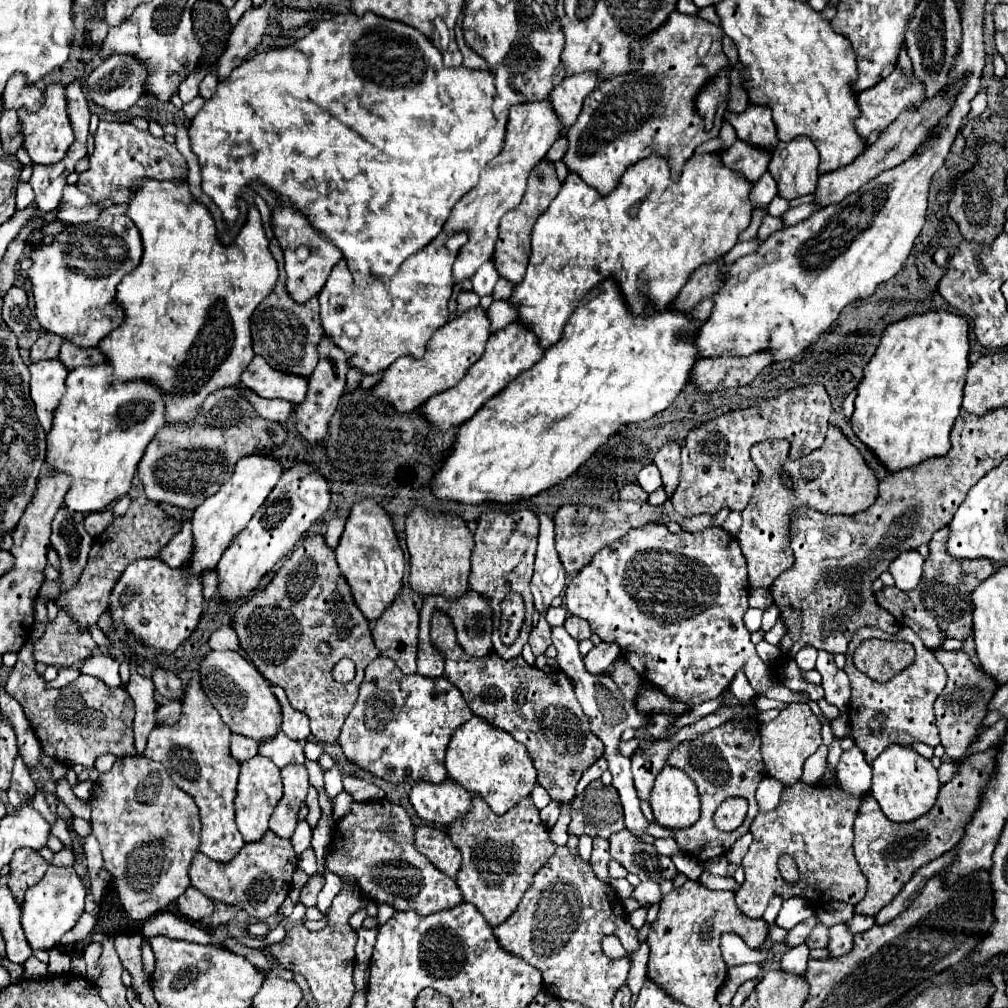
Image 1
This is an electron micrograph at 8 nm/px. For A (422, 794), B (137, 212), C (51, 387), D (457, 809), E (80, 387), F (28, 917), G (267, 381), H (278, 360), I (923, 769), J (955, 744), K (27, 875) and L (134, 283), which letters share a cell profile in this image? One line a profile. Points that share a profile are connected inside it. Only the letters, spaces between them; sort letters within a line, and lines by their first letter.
A D
B L
C
E
F
G
H
I
J
K

